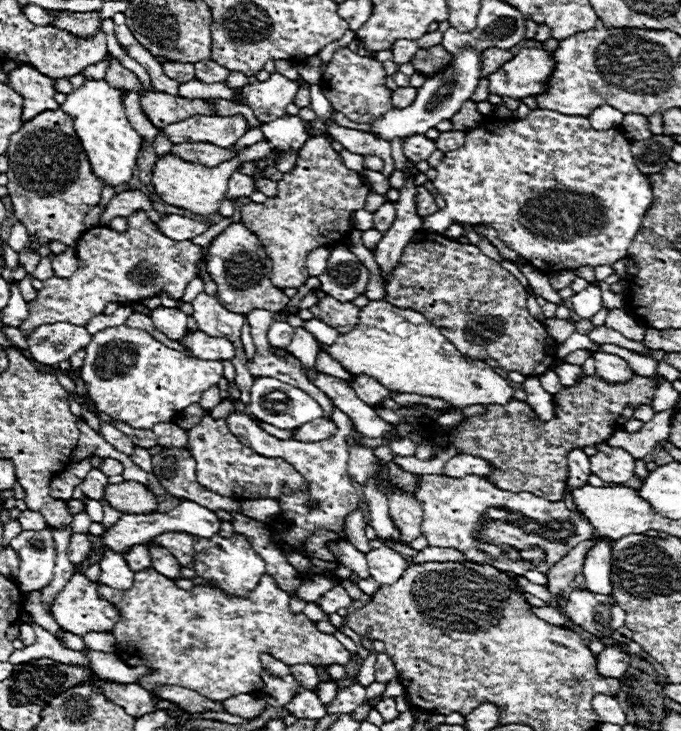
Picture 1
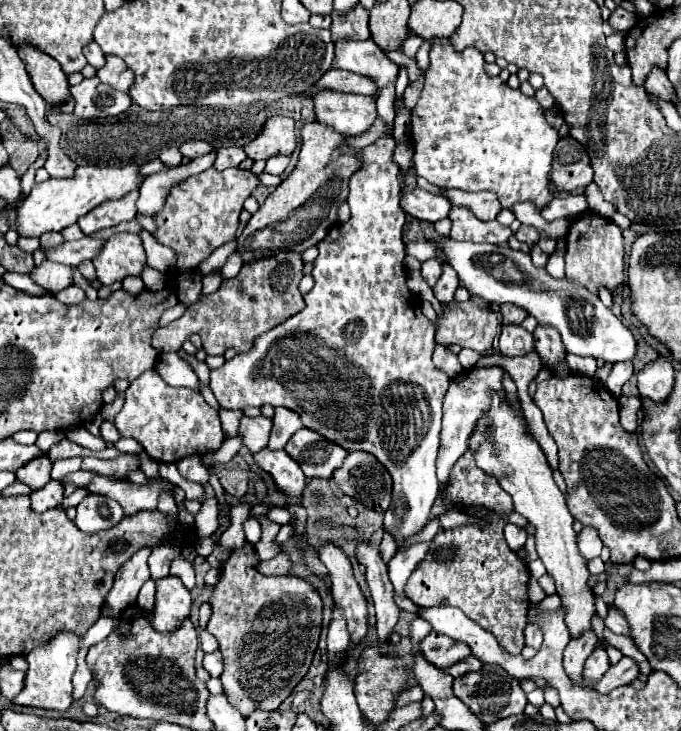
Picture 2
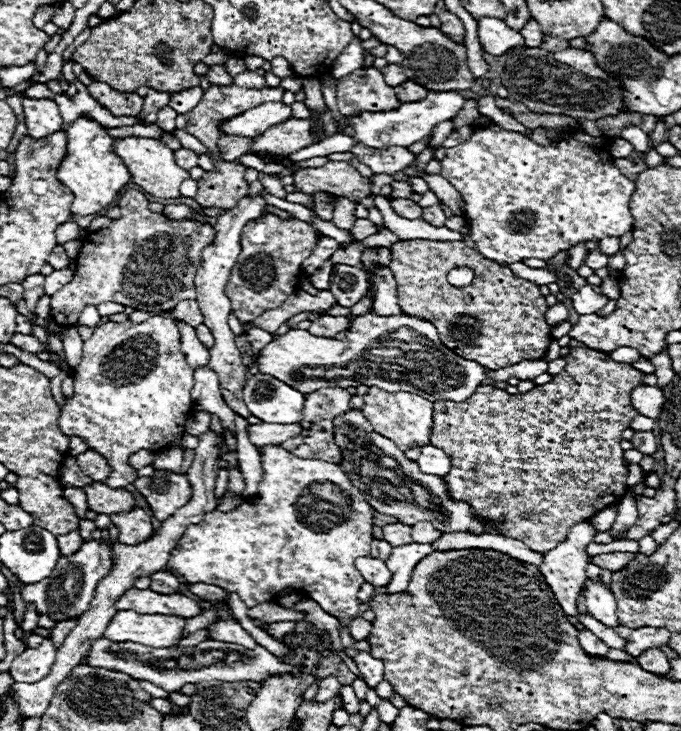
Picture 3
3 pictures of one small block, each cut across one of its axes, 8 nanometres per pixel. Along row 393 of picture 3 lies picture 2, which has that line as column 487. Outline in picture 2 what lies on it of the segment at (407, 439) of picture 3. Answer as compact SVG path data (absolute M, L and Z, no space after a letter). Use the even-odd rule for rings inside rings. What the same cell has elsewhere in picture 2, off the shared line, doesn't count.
M492 366L492 368L480 368L480 370L468 370L462 372L460 376L456 376L450 382L448 394L444 398L444 418L442 418L442 444L438 450L438 462L436 462L436 474L438 474L438 482L442 486L446 486L448 476L452 472L452 466L456 464L456 460L466 452L468 448L468 438L476 426L476 420L484 414L484 410L490 406L490 390L496 392L504 392L502 390L502 368Z

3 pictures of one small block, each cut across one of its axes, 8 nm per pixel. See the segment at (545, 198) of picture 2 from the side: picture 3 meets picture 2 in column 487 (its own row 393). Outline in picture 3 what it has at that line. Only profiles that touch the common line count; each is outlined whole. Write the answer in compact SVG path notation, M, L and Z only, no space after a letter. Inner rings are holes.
M150 316L146 322L140 322L140 324L134 324L130 320L126 322L106 322L102 326L98 326L92 334L90 340L84 342L84 354L82 354L82 362L72 370L72 378L74 378L74 396L72 398L66 398L64 402L64 408L60 408L60 416L58 416L58 428L70 438L70 436L80 436L90 450L96 450L98 454L102 454L108 464L110 464L110 476L106 478L104 484L108 484L110 488L124 488L128 484L132 484L138 474L136 470L130 466L130 456L138 450L152 450L152 452L158 452L162 448L180 448L182 446L182 434L186 432L186 422L192 414L192 408L188 410L188 394L192 392L192 386L194 386L194 372L192 368L188 366L182 350L180 350L180 330L174 322L174 318L170 316Z

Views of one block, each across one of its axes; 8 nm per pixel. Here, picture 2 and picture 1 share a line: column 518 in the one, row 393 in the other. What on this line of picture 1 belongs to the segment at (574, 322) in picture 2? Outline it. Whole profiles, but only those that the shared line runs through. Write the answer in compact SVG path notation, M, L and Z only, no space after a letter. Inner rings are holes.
M262 376L254 382L252 400L250 400L250 414L266 424L272 424L276 428L286 428L286 430L300 428L302 424L324 416L320 404L312 396L308 396L304 390L294 388L290 384L284 384L276 378L270 378L270 376Z

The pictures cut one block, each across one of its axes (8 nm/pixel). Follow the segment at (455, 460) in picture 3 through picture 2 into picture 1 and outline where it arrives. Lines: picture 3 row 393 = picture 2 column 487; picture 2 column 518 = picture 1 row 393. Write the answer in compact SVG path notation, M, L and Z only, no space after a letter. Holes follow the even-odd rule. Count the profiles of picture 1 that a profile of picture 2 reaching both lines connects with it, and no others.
M586 376L578 384L570 388L562 388L562 392L554 394L554 418L550 422L540 422L534 414L534 410L520 400L512 400L506 406L486 406L486 414L482 416L470 416L456 428L452 428L450 444L466 454L478 454L480 458L486 458L496 466L496 472L488 478L494 486L510 492L530 492L536 496L542 496L546 500L560 500L564 492L564 482L568 478L568 458L566 454L572 448L584 448L586 444L600 444L606 442L606 438L616 430L620 412L626 404L632 404L634 408L640 404L650 404L654 398L654 382L644 376L634 376L626 384L606 384L602 378Z

